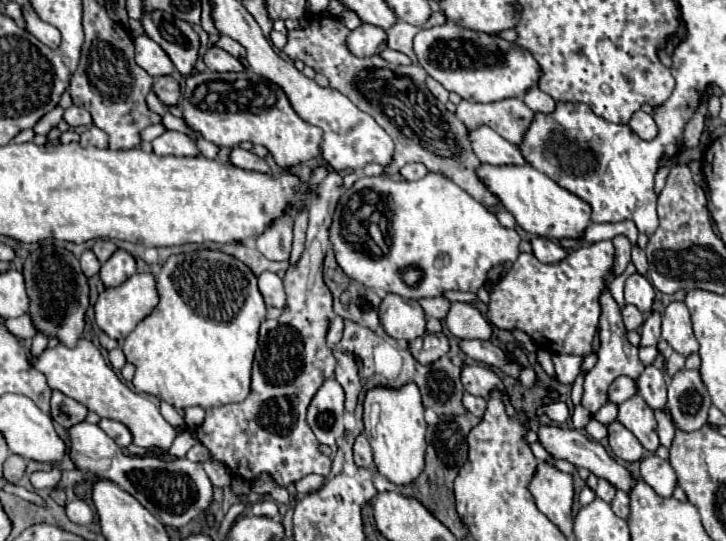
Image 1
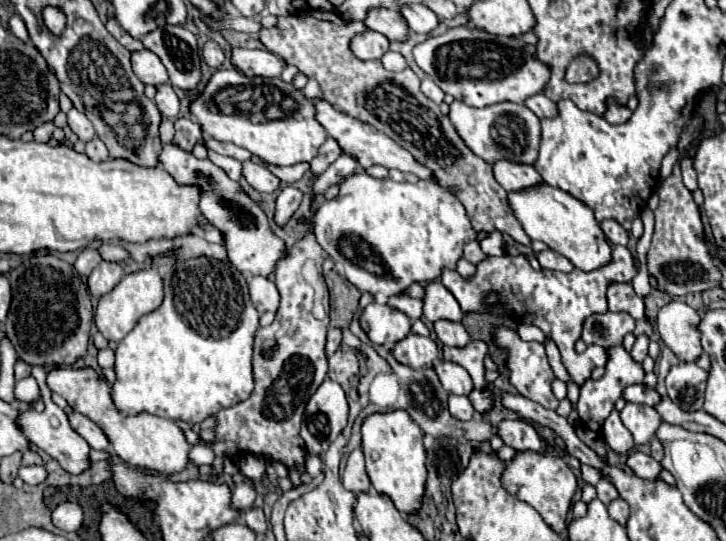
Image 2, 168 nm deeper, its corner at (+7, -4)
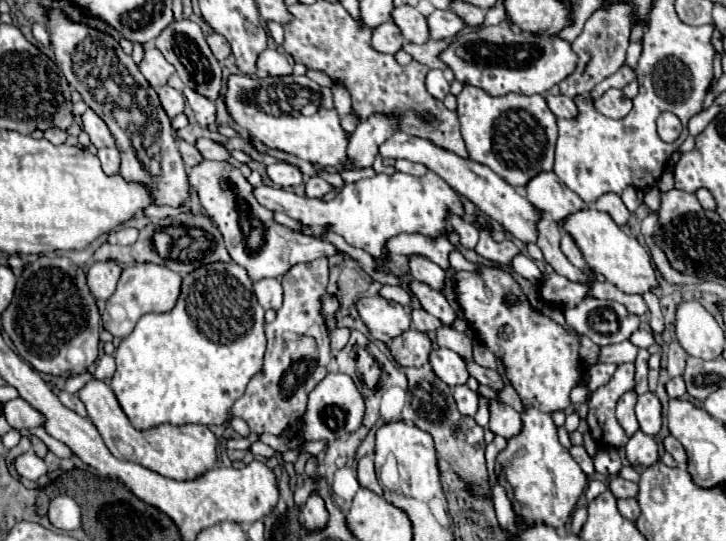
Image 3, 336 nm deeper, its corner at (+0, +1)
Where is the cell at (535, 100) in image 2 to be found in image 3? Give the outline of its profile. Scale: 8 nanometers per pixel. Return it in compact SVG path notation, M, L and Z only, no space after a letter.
M547 94L545 96L551 112L557 116L557 118L575 118L577 116L577 106L575 106L575 100L569 98L569 96L563 96L563 94Z

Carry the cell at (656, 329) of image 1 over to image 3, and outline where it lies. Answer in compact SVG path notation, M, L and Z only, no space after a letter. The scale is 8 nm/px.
M645 348L639 350L635 360L635 392L637 394L647 392L647 360L649 360L649 352Z

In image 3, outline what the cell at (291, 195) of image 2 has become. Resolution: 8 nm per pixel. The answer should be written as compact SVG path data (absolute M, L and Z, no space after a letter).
M313 176L313 178L307 180L305 190L307 190L307 196L309 196L309 198L323 198L327 192L333 190L333 186L331 186L329 182L325 182L323 178Z

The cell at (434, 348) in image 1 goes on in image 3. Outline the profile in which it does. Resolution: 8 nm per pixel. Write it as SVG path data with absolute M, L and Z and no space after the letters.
M407 330L389 344L389 350L401 366L423 366L429 362L431 340L419 330Z

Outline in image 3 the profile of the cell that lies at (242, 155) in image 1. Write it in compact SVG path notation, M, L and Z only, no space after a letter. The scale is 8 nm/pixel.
M275 162L275 164L267 166L267 174L281 188L293 188L303 182L301 170L293 164L287 164L287 162Z

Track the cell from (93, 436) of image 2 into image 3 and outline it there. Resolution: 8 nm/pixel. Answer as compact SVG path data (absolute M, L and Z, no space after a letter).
M65 390L57 392L57 398L61 400L61 404L67 406L69 409L77 412L81 416L87 416L85 404L79 400L77 394L67 394Z

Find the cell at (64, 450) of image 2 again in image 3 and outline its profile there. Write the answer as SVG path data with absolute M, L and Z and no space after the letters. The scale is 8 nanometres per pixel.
M15 398L3 404L3 414L5 420L11 424L11 428L15 430L23 430L23 428L35 428L35 426L43 426L43 416L29 406L23 398Z

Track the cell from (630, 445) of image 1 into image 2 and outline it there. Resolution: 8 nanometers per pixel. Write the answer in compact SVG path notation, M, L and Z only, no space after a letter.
M612 411L610 417L606 419L604 427L604 437L606 437L606 443L610 445L610 449L618 455L628 455L632 449L634 449L634 441L632 441L632 435L630 431L622 425L620 417L618 417L618 411Z

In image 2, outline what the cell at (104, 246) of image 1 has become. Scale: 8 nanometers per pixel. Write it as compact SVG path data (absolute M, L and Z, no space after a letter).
M102 243L98 247L98 253L104 261L116 261L116 263L120 263L128 257L128 253L120 245L110 245L110 243Z

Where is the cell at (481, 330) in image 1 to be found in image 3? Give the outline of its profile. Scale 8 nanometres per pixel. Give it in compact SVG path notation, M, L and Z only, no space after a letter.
M411 254L409 258L409 268L411 268L411 276L419 282L429 284L433 290L441 290L445 284L445 272L431 260L419 256L419 254Z

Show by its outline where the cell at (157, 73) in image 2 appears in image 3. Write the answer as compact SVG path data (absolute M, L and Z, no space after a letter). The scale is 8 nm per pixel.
M155 46L145 48L143 62L139 64L141 74L153 88L161 88L167 84L167 78L175 72L175 68L163 58L163 54Z

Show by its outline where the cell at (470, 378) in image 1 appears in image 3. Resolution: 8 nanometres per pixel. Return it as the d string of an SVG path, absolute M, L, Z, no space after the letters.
M435 348L429 356L429 362L431 362L435 376L449 386L465 384L469 378L469 372L465 368L463 358L449 348Z

